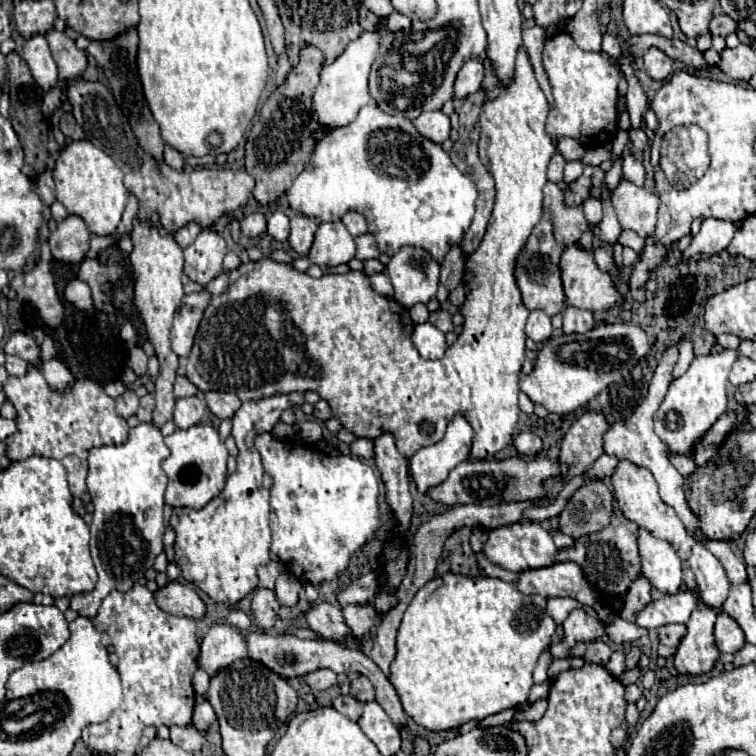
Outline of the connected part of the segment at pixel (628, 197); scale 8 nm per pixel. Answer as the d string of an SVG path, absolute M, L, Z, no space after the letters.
M626 179L620 181L612 195L612 205L622 229L632 229L640 235L654 233L658 203L660 199L652 191L634 187L634 183Z

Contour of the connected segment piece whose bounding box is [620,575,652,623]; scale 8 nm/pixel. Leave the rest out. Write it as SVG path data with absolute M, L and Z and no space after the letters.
M638 577L634 583L632 583L632 587L630 587L630 591L628 591L628 597L626 597L626 607L622 609L622 613L620 613L620 617L624 619L624 621L630 621L630 623L634 623L636 621L636 615L638 615L638 611L642 611L652 599L650 599L650 583L648 583L648 579L646 577Z

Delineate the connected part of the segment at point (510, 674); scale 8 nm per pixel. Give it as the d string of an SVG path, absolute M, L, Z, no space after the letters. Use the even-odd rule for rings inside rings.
M446 573L444 577L434 577L430 583L426 583L426 587L422 587L412 603L408 605L406 613L404 613L404 619L400 623L400 629L398 629L398 641L396 641L396 657L390 665L390 683L394 685L400 701L402 701L402 707L404 707L404 713L410 715L420 727L428 729L428 731L448 731L448 729L458 729L460 725L476 719L484 719L488 715L494 715L494 713L500 713L504 709L512 709L516 705L520 705L522 701L528 699L528 693L530 693L530 687L532 687L532 669L540 657L540 653L552 643L552 637L554 637L554 631L556 631L556 625L552 621L552 617L546 615L546 611L542 611L538 607L538 603L534 603L530 597L522 595L514 583L506 583L506 581L500 581L500 579L492 579L492 577L466 577L466 575L454 575L454 573ZM430 585L440 585L432 595L430 595Z

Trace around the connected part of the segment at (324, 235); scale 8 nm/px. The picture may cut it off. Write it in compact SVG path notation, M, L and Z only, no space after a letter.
M342 221L320 223L316 235L310 255L306 255L302 261L292 261L294 269L306 271L310 265L318 265L326 269L326 267L336 267L340 263L348 263L354 257L356 253L354 237L348 233Z

